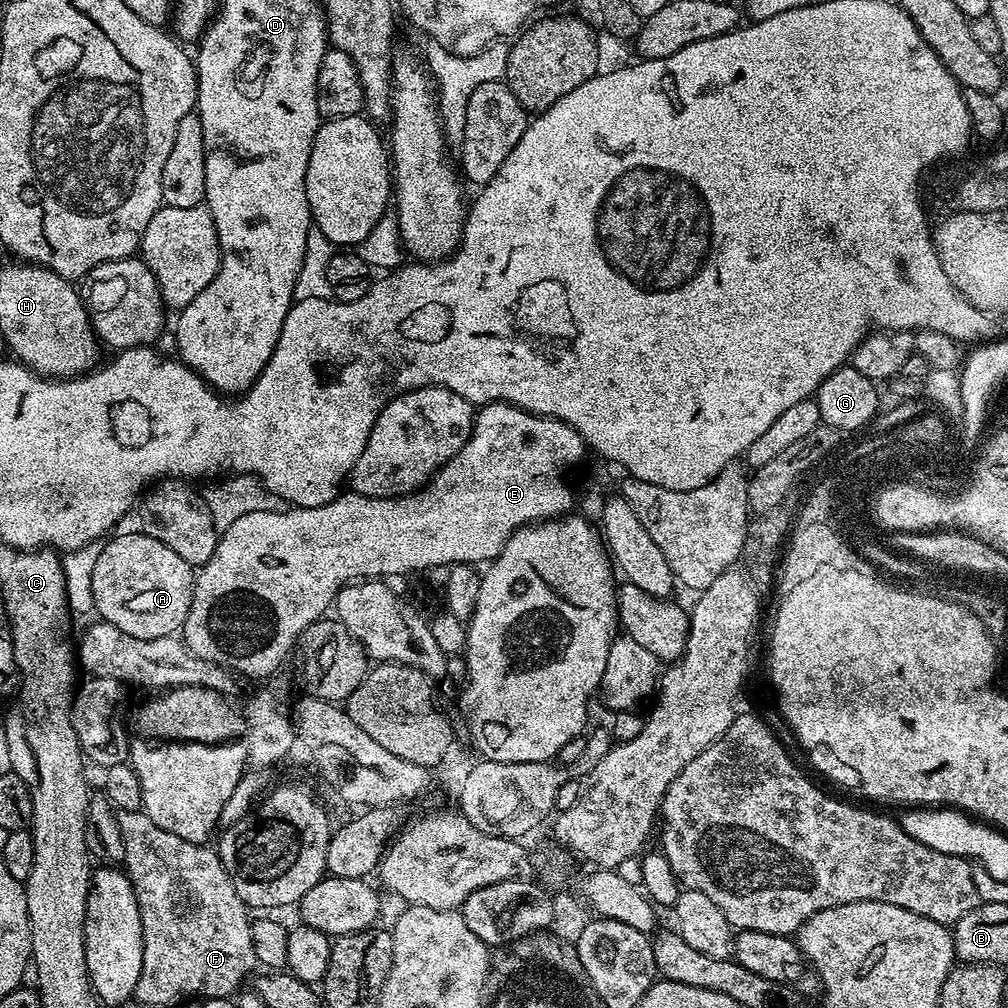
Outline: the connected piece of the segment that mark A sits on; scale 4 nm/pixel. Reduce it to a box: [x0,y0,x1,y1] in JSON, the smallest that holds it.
[93,530,196,638]

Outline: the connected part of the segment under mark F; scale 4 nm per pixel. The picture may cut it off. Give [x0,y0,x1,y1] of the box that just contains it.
[117,811,257,1005]

